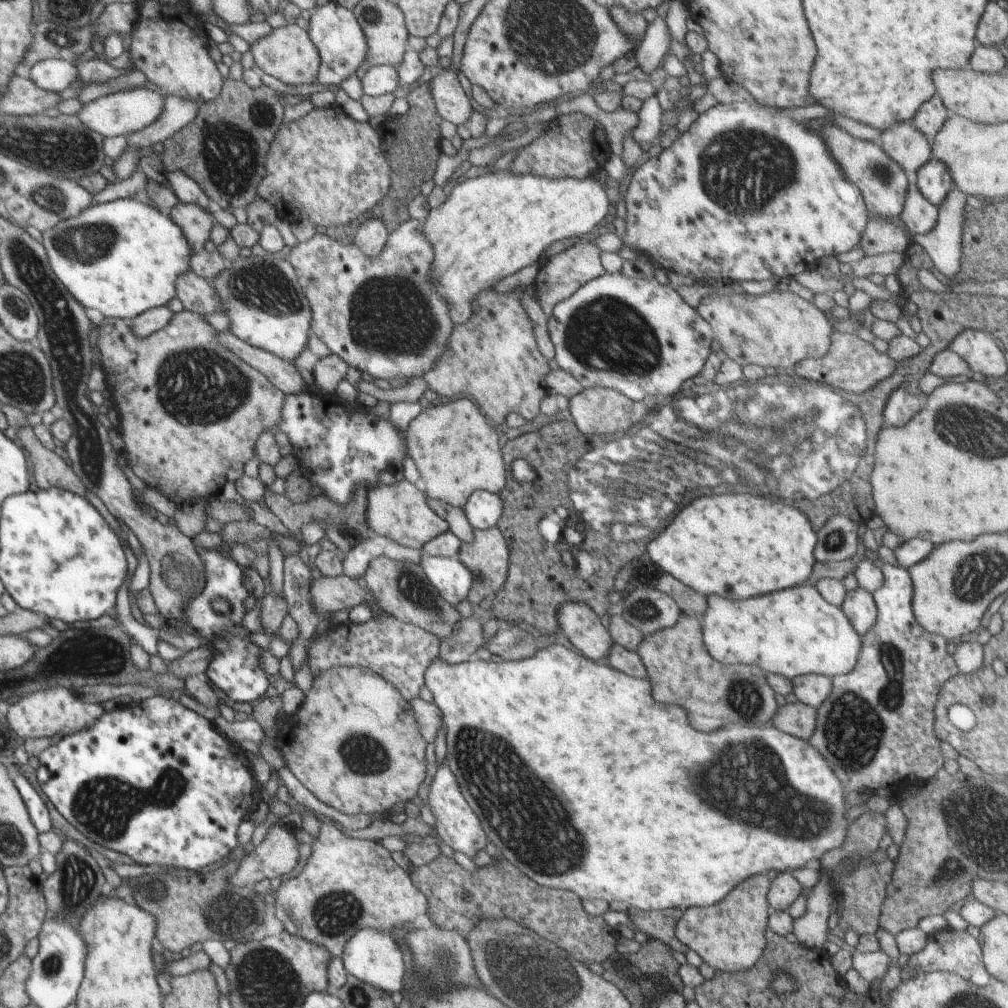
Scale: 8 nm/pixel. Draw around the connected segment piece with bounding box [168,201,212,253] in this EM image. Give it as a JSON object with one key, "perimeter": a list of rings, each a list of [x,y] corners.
{"perimeter":[[[180,201],[174,209],[168,212],[168,216],[186,235],[187,242],[190,243],[194,253],[205,250],[204,242],[209,240],[208,236],[211,236],[212,220],[202,207]]]}

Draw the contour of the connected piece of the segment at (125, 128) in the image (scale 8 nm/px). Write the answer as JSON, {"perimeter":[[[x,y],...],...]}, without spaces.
{"perimeter":[[[146,85],[135,90],[120,91],[98,98],[85,104],[78,112],[77,118],[86,126],[86,129],[92,130],[104,137],[124,137],[139,132],[148,127],[159,116],[163,108],[163,96],[160,91],[149,90]]]}

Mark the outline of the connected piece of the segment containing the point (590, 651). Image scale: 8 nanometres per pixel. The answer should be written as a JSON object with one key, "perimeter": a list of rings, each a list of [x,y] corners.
{"perimeter":[[[566,602],[557,612],[560,628],[585,658],[603,663],[613,646],[609,630],[584,602]]]}

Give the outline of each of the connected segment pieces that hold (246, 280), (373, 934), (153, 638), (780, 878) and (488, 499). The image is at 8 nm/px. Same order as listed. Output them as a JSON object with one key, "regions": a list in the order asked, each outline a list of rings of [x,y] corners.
{"regions":[[[[268,253],[264,257],[232,258],[211,284],[223,312],[230,319],[230,333],[239,340],[286,361],[298,360],[310,338],[311,309],[288,260]]],[[[374,928],[360,930],[356,932],[353,938],[348,940],[340,958],[343,961],[347,975],[354,976],[360,981],[384,990],[390,995],[402,992],[407,967],[399,947],[395,944],[395,940],[390,934]]],[[[124,586],[124,594],[120,594],[120,606],[115,610],[122,611],[119,614],[119,620],[127,628],[127,632],[133,638],[140,642],[142,649],[148,652],[148,655],[159,655],[157,644],[159,641],[159,630],[151,629],[139,624],[131,615],[130,603],[128,599],[128,586]]],[[[780,872],[771,882],[767,900],[771,910],[788,911],[788,908],[803,894],[804,888],[790,872]]],[[[478,490],[468,498],[463,510],[473,529],[489,530],[499,525],[503,503],[498,493]]]]}

